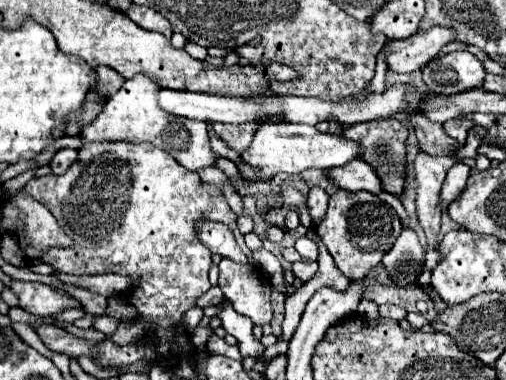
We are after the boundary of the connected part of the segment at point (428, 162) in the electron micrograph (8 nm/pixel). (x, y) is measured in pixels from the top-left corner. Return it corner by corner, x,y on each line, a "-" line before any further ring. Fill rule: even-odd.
420,153
414,161
418,181
418,221
426,233
426,269
434,271
440,263
440,191
448,169
458,163
458,157
432,157

